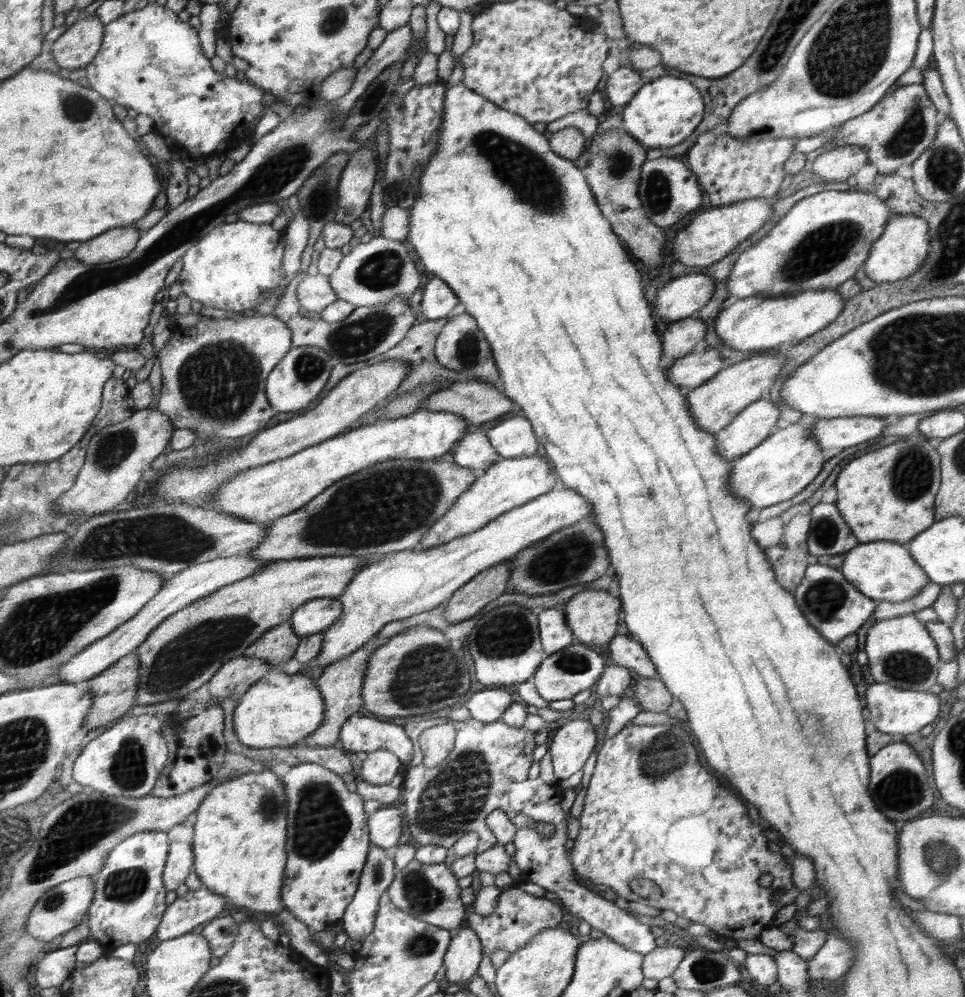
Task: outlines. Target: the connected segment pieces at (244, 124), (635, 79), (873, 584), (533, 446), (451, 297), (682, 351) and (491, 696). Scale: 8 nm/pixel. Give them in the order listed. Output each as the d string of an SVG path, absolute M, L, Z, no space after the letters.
M151 1L144 9L135 10L132 13L126 14L118 21L112 23L112 25L106 26L106 38L101 48L101 53L96 57L96 60L87 67L87 76L92 89L100 92L100 94L104 95L106 98L116 101L117 104L133 108L140 114L149 115L155 120L155 131L170 136L190 155L196 157L200 155L211 156L217 153L220 144L222 144L224 140L229 140L233 147L240 144L240 136L242 136L246 130L252 130L252 128L254 128L254 120L256 120L256 116L262 112L262 100L264 100L262 87L258 87L258 84L250 83L248 79L238 81L237 78L228 77L224 72L216 72L211 60L212 58L210 58L209 55L204 54L202 40L200 40L200 36L198 36L198 29L194 28L192 24L189 24L185 17L182 18L178 16L178 14L172 12L170 8L166 8L164 5Z
M632 66L615 70L606 82L604 98L614 106L628 105L642 89L642 78Z
M892 541L861 543L844 554L839 570L862 594L878 601L902 602L920 593L930 583L925 571L910 554L909 547Z
M518 415L496 421L496 426L486 432L492 448L501 459L530 457L538 454L538 443L531 422Z
M429 276L423 289L419 312L427 321L450 316L454 306L459 303L455 292L440 277Z
M694 316L672 323L664 333L663 360L679 359L690 354L708 332L705 322Z
M480 687L463 703L472 715L472 719L480 722L494 722L512 704L512 696L504 687Z

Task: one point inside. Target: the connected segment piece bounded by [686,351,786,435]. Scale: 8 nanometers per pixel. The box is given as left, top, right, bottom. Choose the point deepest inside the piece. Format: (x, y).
(714, 404)

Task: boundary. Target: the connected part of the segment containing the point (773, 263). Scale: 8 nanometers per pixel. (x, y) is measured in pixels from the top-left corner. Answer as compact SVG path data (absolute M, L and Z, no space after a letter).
M842 187L836 191L824 191L798 201L789 213L773 226L768 226L754 246L738 255L727 280L729 300L748 297L780 297L797 295L805 290L836 289L864 266L872 253L873 245L885 233L891 208L866 191L854 191Z

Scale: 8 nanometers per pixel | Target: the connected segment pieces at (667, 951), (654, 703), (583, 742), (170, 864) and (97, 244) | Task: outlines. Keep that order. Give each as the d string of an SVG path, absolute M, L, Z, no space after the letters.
M662 946L643 956L642 973L643 979L654 979L660 981L670 977L680 961L684 959L686 950L678 946Z
M636 677L630 686L631 694L642 706L643 711L666 712L673 696L659 678Z
M588 720L568 721L552 737L548 754L552 756L554 774L559 780L578 772L596 744L596 732Z
M178 841L171 845L165 870L165 883L170 892L187 884L188 877L195 870L195 864L196 853L192 842Z
M136 225L113 229L76 247L76 258L86 264L97 265L126 259L142 240L144 232Z

